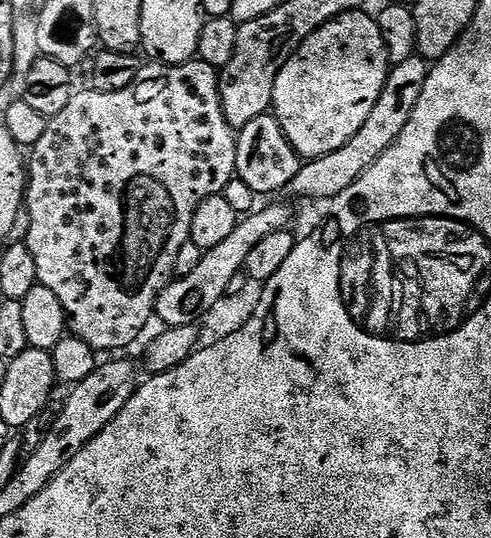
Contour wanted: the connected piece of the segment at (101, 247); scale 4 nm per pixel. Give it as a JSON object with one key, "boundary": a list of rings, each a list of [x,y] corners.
{"boundary":[[[198,59],[186,61],[184,65],[144,64],[137,79],[121,91],[106,93],[94,87],[86,88],[76,91],[73,99],[69,99],[69,104],[62,111],[57,111],[57,115],[49,118],[45,135],[41,135],[41,139],[37,139],[37,143],[30,146],[25,194],[30,228],[25,244],[29,251],[33,251],[33,259],[37,262],[39,284],[49,287],[49,291],[53,291],[57,299],[61,299],[70,332],[97,351],[115,351],[133,344],[142,335],[143,328],[153,321],[155,301],[159,293],[173,280],[177,251],[181,251],[183,244],[190,238],[193,211],[197,211],[197,207],[205,199],[220,196],[223,188],[236,176],[237,133],[225,119],[219,94],[219,73],[209,67],[209,63]]]}

